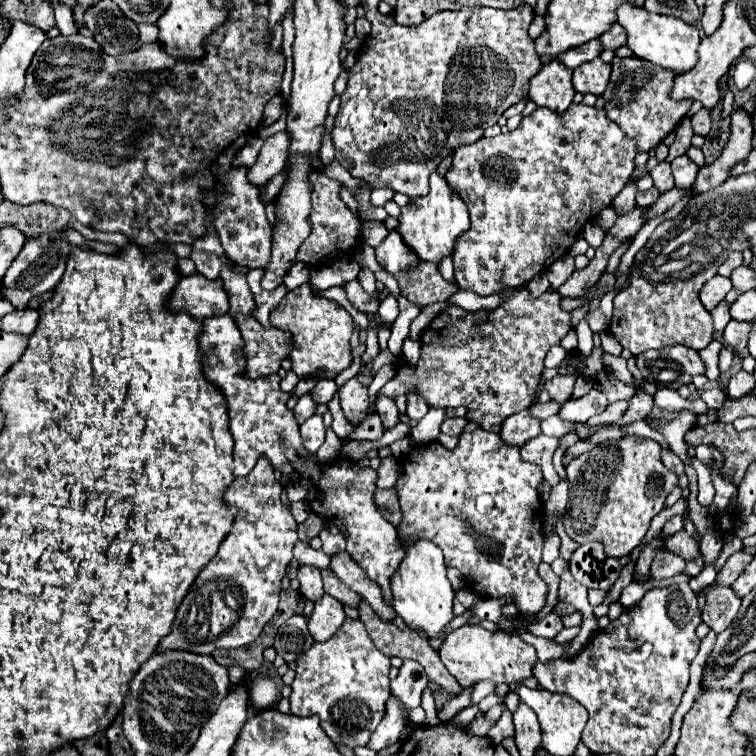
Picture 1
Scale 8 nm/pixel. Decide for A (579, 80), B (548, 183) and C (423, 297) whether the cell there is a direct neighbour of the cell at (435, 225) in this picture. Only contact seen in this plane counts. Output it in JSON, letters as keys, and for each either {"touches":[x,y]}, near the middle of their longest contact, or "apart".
{"A":"apart","B":{"touches":[465,207]},"C":{"touches":[430,261]}}

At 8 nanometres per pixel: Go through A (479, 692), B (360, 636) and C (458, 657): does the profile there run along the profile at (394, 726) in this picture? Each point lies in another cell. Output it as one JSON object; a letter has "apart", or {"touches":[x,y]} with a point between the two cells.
{"A":"apart","B":{"touches":[379,722]},"C":"apart"}

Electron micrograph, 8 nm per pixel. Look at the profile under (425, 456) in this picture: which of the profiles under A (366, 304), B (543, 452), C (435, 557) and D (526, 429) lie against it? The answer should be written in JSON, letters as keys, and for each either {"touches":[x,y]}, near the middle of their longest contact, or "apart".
{"A":"apart","B":{"touches":[530,462]},"C":{"touches":[433,543]},"D":{"touches":[505,442]}}

